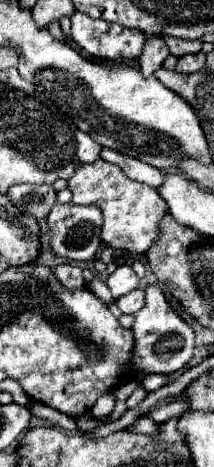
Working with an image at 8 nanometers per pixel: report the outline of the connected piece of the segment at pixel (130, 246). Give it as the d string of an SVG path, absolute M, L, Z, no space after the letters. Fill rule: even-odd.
M97 159L89 165L81 165L81 169L77 169L77 173L73 173L73 177L69 179L69 191L73 193L73 203L95 203L101 207L105 215L101 241L109 243L113 249L143 255L149 249L149 245L157 239L159 221L167 211L167 203L149 185L125 177L125 173L117 165L107 163L103 159Z

